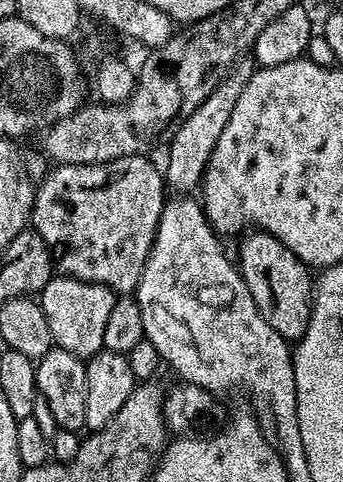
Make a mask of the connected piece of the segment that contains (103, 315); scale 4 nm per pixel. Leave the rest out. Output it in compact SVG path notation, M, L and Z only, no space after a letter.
M65 276L51 277L40 295L44 316L48 316L48 328L54 337L54 345L72 352L77 358L89 360L104 348L104 324L112 313L115 291L95 282Z

